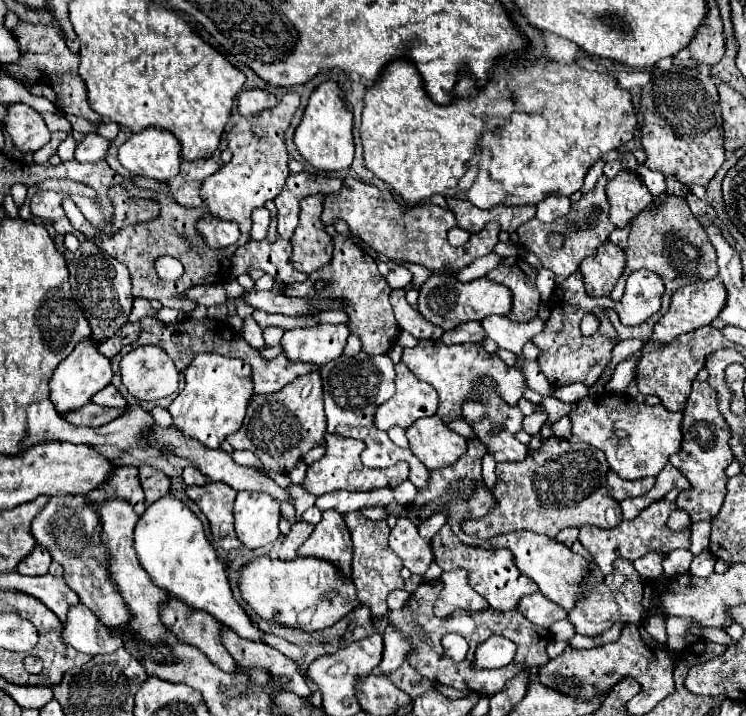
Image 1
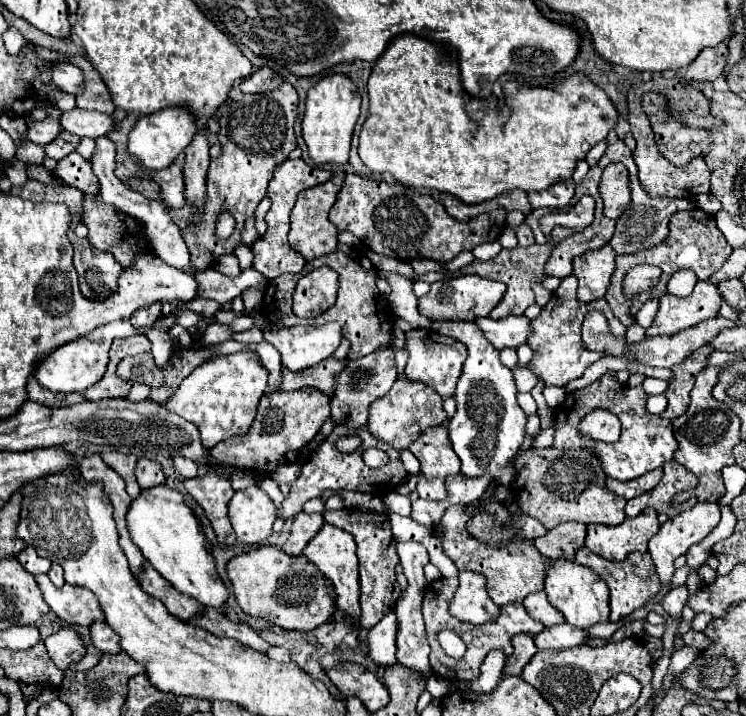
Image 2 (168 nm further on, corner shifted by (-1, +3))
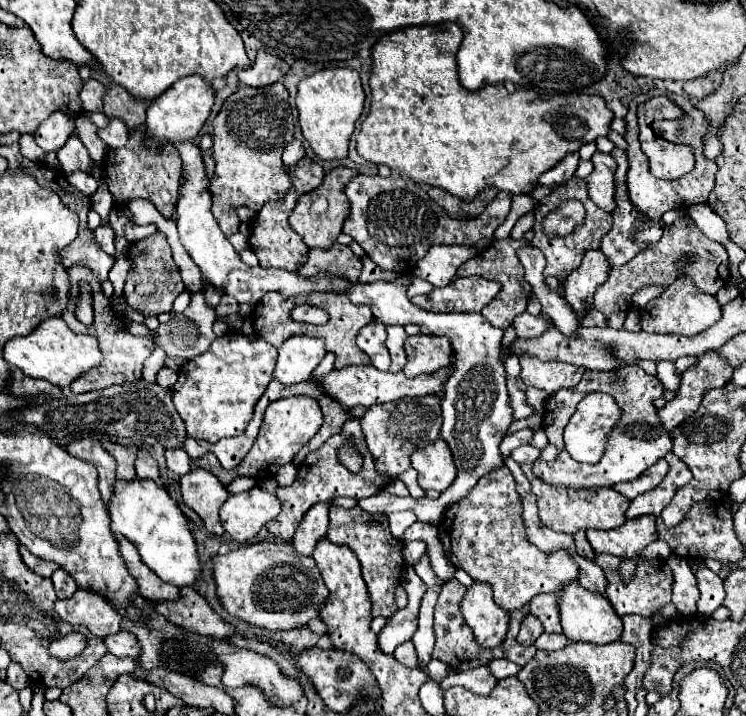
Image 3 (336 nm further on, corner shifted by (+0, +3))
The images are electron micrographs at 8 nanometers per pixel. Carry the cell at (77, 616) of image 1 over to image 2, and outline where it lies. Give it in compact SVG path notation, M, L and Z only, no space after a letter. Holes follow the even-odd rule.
M93 622L89 626L91 632L91 642L95 648L99 648L101 652L111 652L117 654L121 650L119 646L119 636L105 624L105 622Z

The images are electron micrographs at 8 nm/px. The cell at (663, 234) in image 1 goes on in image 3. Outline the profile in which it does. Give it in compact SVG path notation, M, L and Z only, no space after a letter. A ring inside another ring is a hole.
M682 216L672 226L666 226L662 238L656 244L652 244L646 250L642 250L640 254L636 254L622 268L614 268L610 272L608 280L594 294L594 308L600 310L606 316L610 328L622 328L622 324L626 320L626 314L632 306L632 294L636 290L648 286L648 284L660 284L660 286L668 288L676 280L680 270L684 270L694 280L694 284L706 294L716 294L730 280L726 248L720 242L708 240L698 230L698 226L694 224L694 220L690 216ZM682 256L696 256L696 258L692 258L696 262L690 262L688 266L682 266L680 264Z

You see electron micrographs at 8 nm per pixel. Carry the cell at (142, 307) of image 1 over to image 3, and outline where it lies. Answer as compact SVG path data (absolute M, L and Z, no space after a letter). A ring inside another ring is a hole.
M52 316L50 320L44 320L40 326L36 326L36 332L8 340L4 344L4 360L8 360L10 366L20 368L30 378L44 378L56 384L58 388L66 388L82 372L100 364L102 356L100 356L98 340L94 336L74 334L62 318Z

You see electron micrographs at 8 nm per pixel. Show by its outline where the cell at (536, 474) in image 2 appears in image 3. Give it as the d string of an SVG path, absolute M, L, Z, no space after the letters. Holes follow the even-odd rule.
M523 463L524 474L528 476L530 484L532 484L532 492L538 496L538 510L540 510L540 520L546 528L556 530L556 532L578 532L582 530L612 530L618 528L626 522L626 510L628 510L628 498L624 498L622 494L618 494L614 488L596 488L592 492L584 490L576 490L576 488L552 488L550 484L542 484L540 478L534 476L532 464Z

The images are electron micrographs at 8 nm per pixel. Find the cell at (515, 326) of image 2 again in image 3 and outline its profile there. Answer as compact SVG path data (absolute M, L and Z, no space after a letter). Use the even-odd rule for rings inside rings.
M528 312L516 316L514 324L516 328L516 336L524 336L524 338L532 338L532 336L540 336L540 332L546 332L550 328L550 320L540 314L540 316L532 316Z

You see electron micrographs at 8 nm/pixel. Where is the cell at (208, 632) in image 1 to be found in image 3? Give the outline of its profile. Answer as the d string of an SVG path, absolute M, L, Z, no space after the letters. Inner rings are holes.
M116 536L116 542L120 546L120 554L124 558L124 564L130 572L130 576L134 576L136 586L138 586L138 594L146 600L176 600L176 596L180 594L180 590L174 584L168 584L164 580L160 580L138 556L134 544L128 544L128 540L124 540L124 536Z

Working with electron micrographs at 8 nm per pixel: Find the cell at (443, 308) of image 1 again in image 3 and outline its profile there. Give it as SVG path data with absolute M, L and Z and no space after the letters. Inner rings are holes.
M470 276L456 278L444 288L434 288L428 296L414 296L412 302L432 312L480 312L498 292L498 282Z

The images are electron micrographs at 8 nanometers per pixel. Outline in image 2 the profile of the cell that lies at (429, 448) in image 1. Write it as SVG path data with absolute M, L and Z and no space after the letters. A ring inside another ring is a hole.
M447 424L431 426L421 432L409 450L419 458L425 476L445 478L447 474L461 470L461 460L457 460L457 454L453 452Z

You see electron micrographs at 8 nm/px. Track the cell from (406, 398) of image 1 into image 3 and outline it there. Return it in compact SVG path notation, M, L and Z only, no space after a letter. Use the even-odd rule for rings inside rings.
M422 396L422 398L404 398L404 400L396 400L396 402L376 404L366 410L360 424L362 424L368 452L374 458L376 472L386 474L390 480L394 480L404 470L410 468L410 456L414 450L438 440L440 426L442 426L440 398Z

